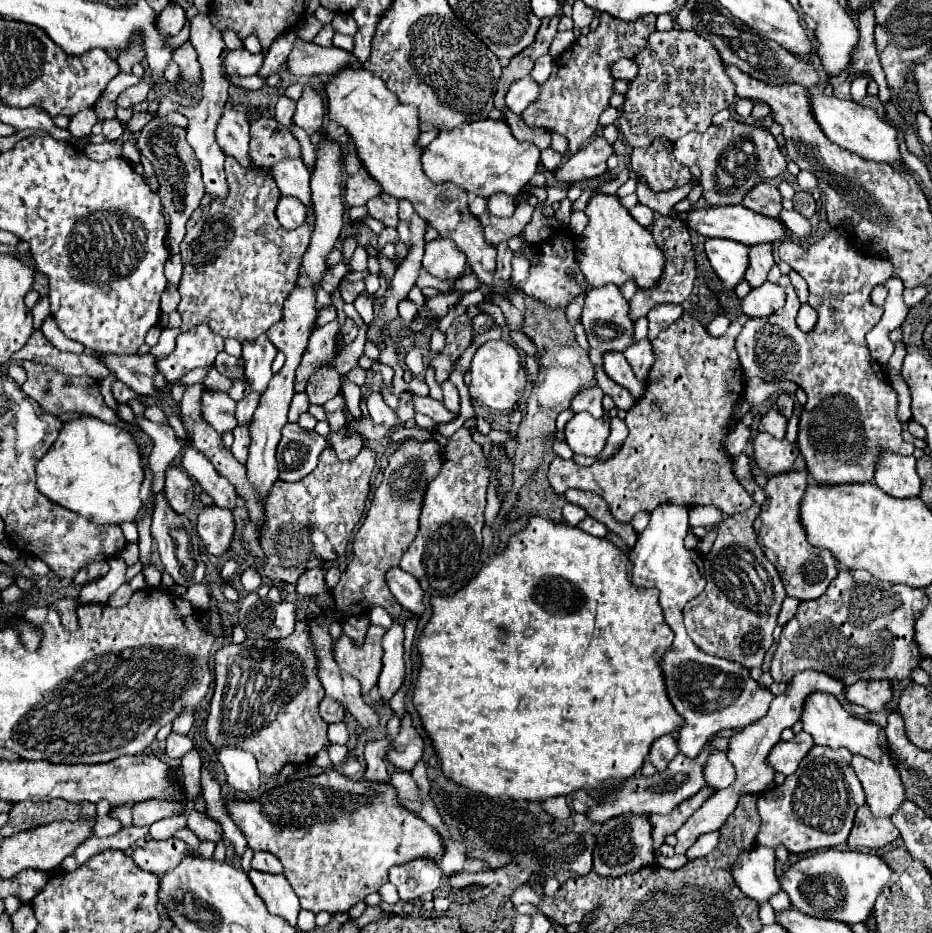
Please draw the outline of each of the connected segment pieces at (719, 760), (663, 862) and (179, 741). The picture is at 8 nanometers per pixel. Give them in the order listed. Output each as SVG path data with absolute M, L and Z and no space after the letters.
M712 751L712 755L708 755L708 763L704 763L704 779L708 779L708 787L712 789L724 789L734 781L734 767L722 751Z
M675 854L674 856L662 857L662 855L656 855L656 865L660 865L660 867L664 867L664 869L672 869L672 871L676 871L676 869L680 869L684 863L688 862L688 858L685 855Z
M170 733L166 737L166 755L170 759L180 759L184 757L190 749L192 749L192 741L186 735L178 735L178 733Z

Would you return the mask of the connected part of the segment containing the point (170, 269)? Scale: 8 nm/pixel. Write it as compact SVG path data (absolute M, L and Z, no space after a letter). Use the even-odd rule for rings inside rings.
M180 254L172 255L165 264L165 276L168 283L178 287L183 273L183 263Z

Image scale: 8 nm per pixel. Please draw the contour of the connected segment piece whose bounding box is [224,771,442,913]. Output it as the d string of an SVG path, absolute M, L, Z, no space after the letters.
M324 771L322 775L316 777L306 777L306 779L296 779L296 781L288 781L284 785L278 785L270 791L266 791L264 795L260 795L258 799L252 801L228 801L224 799L226 811L232 817L234 823L252 823L252 843L254 843L254 851L270 851L272 855L276 855L282 865L284 865L284 877L290 881L290 885L294 887L298 899L300 899L300 907L308 909L312 913L320 913L320 911L348 911L354 903L360 903L366 895L376 893L378 887L382 883L388 881L388 869L400 863L408 863L410 859L416 857L432 857L432 859L440 859L442 855L442 843L440 843L440 835L428 827L422 819L418 819L414 813L410 813L408 809L400 807L396 803L396 789L390 783L364 783L364 781L354 781L348 779L336 771Z

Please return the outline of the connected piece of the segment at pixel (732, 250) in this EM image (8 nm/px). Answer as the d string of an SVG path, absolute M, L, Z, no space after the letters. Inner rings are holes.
M706 239L706 257L726 289L734 289L748 267L748 247L730 239Z

